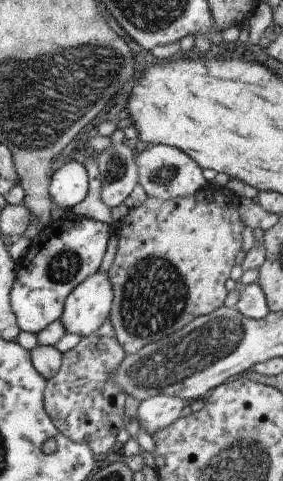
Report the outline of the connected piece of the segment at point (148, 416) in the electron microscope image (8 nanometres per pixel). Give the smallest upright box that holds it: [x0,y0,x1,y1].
[137,394,187,435]

